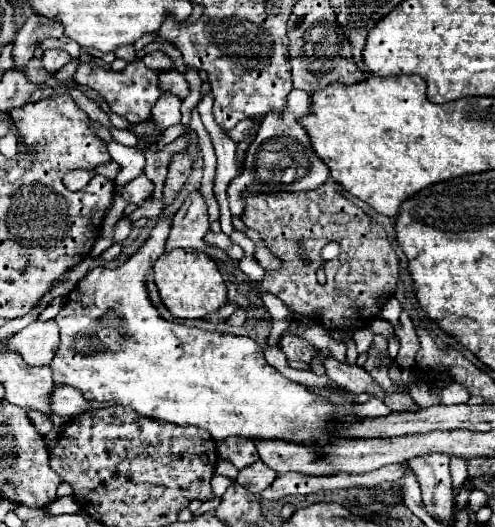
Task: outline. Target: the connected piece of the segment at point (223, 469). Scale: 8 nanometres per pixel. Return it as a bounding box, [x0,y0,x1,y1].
[215,460,237,482]

